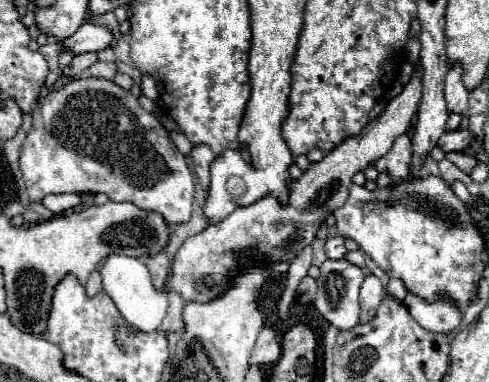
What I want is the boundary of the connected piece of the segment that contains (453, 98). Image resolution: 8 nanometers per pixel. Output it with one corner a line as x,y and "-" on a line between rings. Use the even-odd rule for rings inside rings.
454,64
448,68
444,78
444,98
448,104
448,112
466,114
468,110
468,90
462,82
462,66

